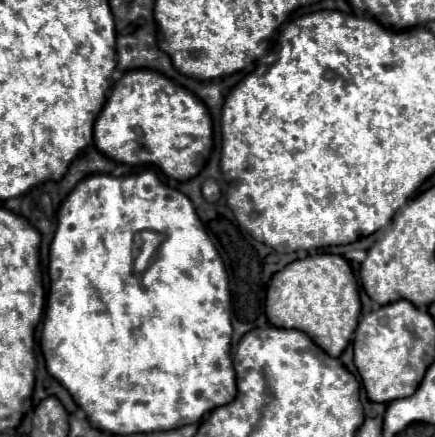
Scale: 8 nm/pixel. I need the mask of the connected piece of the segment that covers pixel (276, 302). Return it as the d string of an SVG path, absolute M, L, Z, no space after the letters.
M316 253L292 261L268 285L266 315L274 327L304 331L330 357L340 357L352 339L360 315L358 287L348 261L332 253Z

